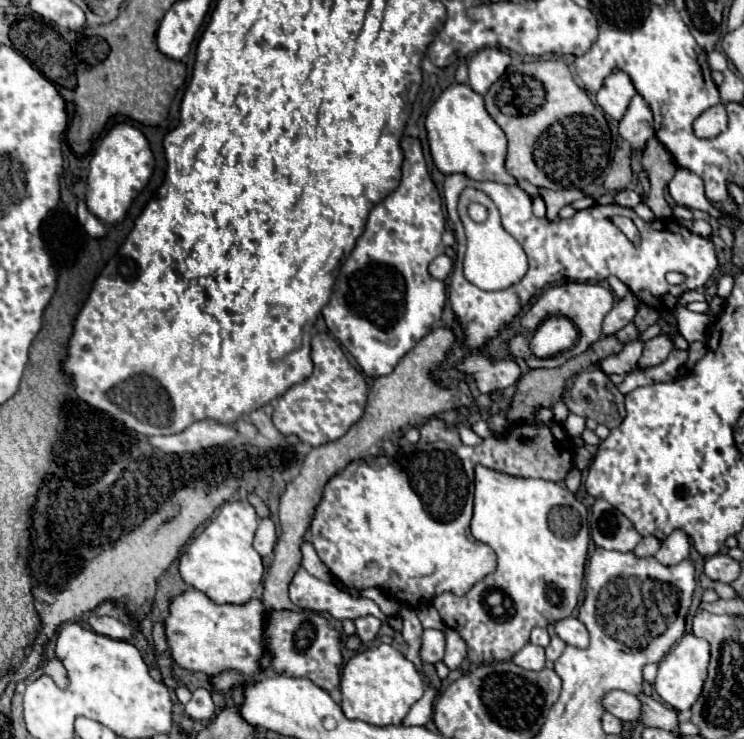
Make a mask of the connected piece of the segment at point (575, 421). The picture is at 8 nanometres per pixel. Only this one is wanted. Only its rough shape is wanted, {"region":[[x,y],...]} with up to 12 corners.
{"region":[[568,414],[564,430],[568,436],[580,436],[584,418]]}

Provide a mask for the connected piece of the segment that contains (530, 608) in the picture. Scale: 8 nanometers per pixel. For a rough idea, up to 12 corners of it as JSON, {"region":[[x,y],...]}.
{"region":[[476,464],[472,536],[498,558],[432,606],[474,664],[574,612],[574,494]]}

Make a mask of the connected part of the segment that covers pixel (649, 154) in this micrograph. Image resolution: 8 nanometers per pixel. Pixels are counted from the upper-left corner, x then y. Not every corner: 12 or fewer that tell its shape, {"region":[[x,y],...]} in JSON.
{"region":[[656,138],[642,154],[650,178],[646,204],[656,218],[672,218],[664,188],[676,174]]}

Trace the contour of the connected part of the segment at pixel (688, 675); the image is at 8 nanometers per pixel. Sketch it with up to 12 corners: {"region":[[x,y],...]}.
{"region":[[686,634],[658,664],[654,690],[676,710],[698,700],[710,644]]}

